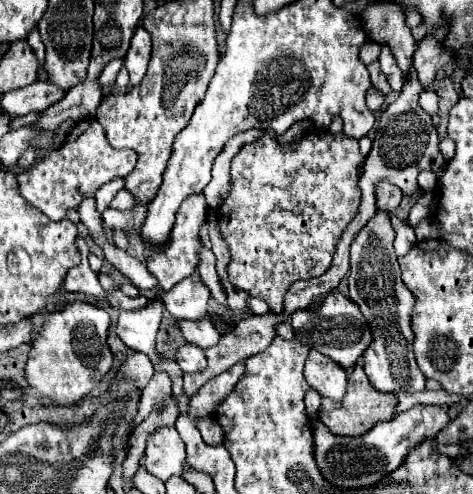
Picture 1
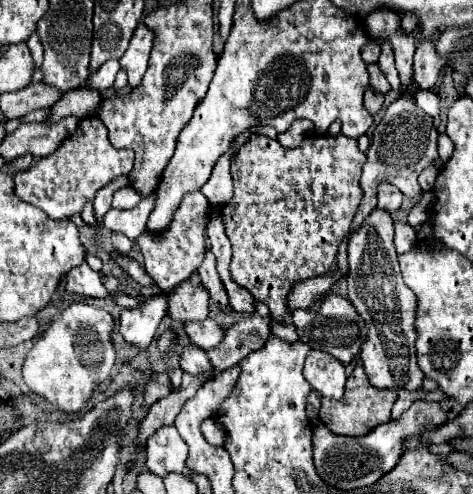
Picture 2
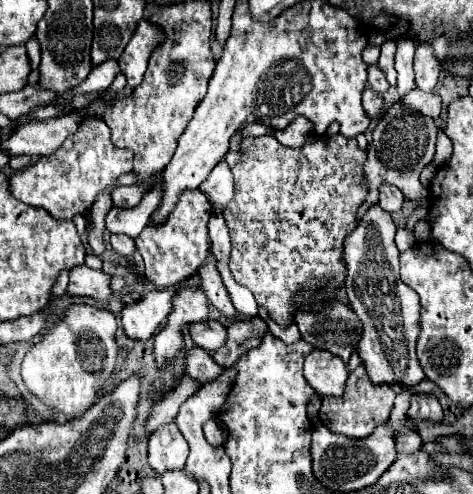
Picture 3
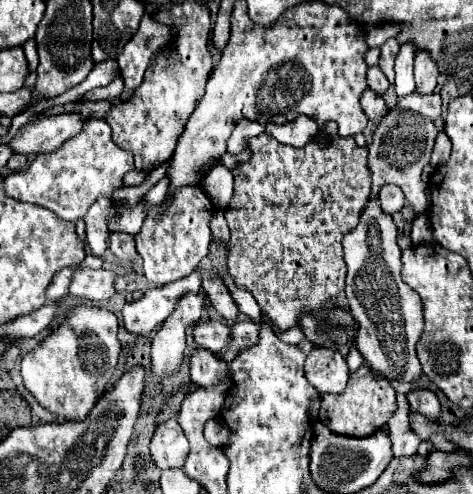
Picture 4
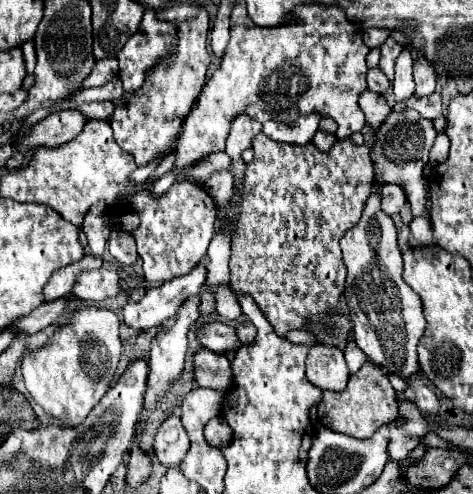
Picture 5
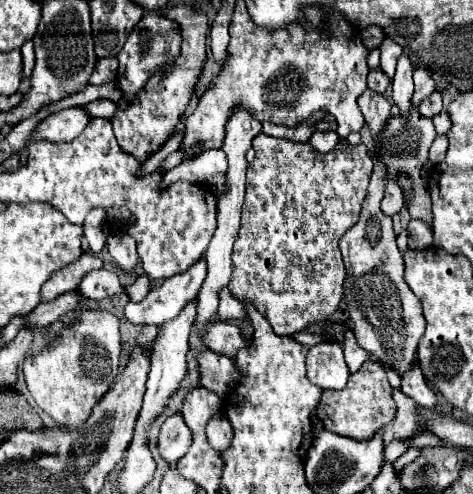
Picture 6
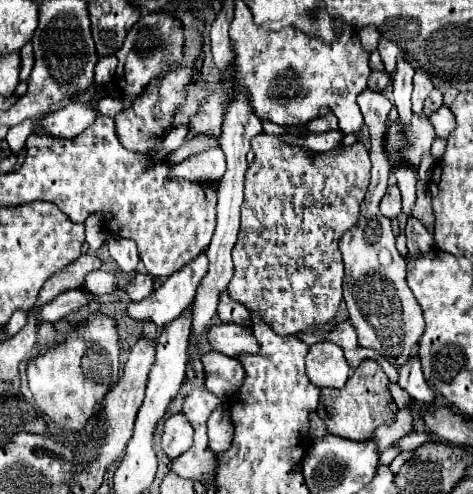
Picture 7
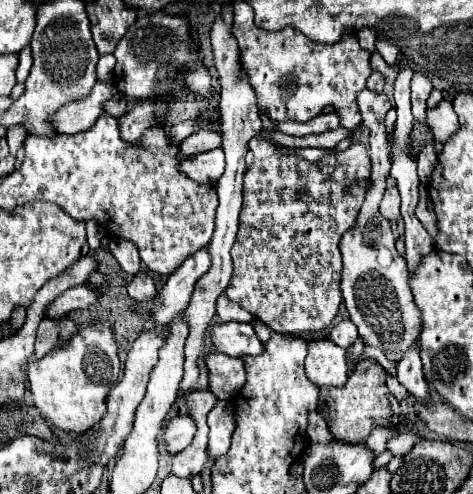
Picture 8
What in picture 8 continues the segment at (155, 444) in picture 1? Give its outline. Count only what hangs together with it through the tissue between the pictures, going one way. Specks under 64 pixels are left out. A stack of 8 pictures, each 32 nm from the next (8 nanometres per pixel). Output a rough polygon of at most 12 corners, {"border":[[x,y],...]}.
{"border":[[188,415],[172,416],[164,430],[166,450],[192,444],[196,426]]}

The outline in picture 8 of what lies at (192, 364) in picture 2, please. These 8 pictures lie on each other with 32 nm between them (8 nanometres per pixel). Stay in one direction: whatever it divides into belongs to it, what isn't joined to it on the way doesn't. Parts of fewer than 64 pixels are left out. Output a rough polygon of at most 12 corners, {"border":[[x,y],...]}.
{"border":[[220,352],[206,356],[208,388],[218,400],[244,386],[240,358]]}

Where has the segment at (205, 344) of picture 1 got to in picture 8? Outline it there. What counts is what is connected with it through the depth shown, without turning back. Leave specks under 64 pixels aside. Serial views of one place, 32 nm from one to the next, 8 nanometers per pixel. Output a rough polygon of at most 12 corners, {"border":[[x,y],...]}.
{"border":[[216,324],[214,348],[242,358],[264,352],[250,324]]}

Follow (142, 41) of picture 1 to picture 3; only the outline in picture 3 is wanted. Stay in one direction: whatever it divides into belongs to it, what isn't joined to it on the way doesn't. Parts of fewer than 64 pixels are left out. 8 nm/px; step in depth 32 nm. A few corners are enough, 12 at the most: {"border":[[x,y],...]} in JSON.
{"border":[[142,20],[118,63],[134,89],[162,40],[160,28]]}

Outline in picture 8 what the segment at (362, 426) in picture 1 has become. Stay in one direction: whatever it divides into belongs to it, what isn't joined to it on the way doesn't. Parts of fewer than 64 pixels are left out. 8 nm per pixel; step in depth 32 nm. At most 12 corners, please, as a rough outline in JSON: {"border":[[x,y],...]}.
{"border":[[360,360],[342,388],[320,388],[334,438],[366,442],[390,426],[384,368]]}

